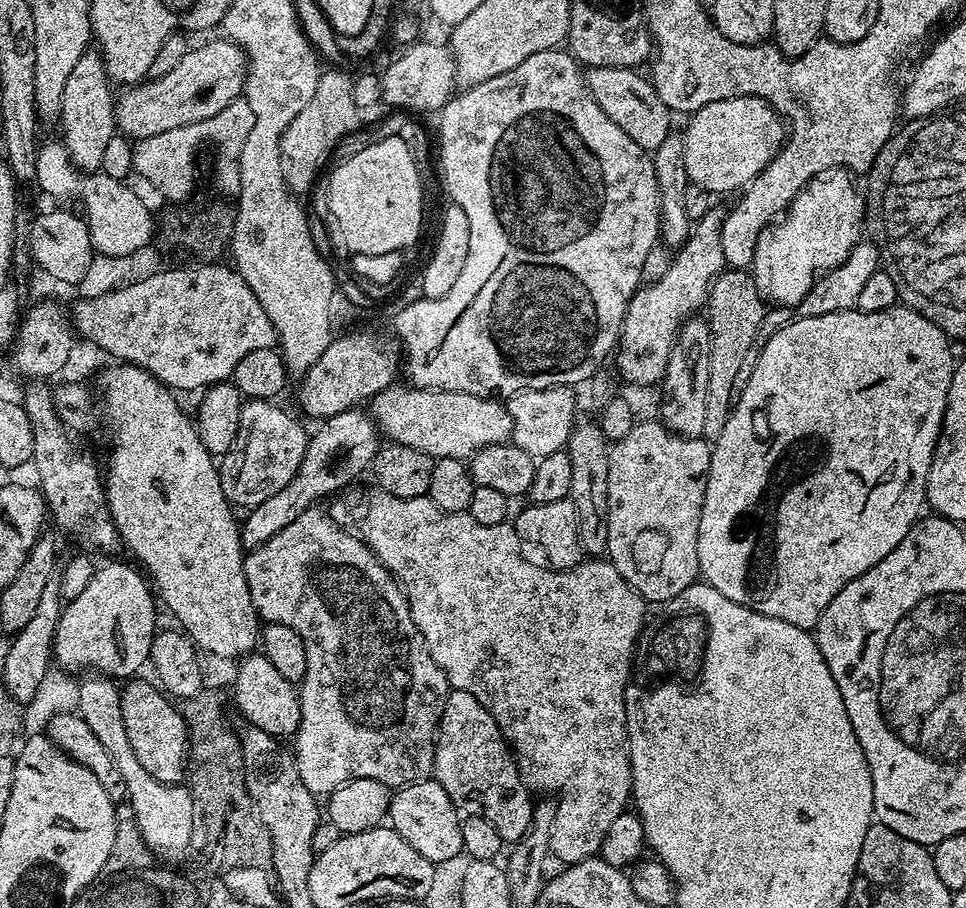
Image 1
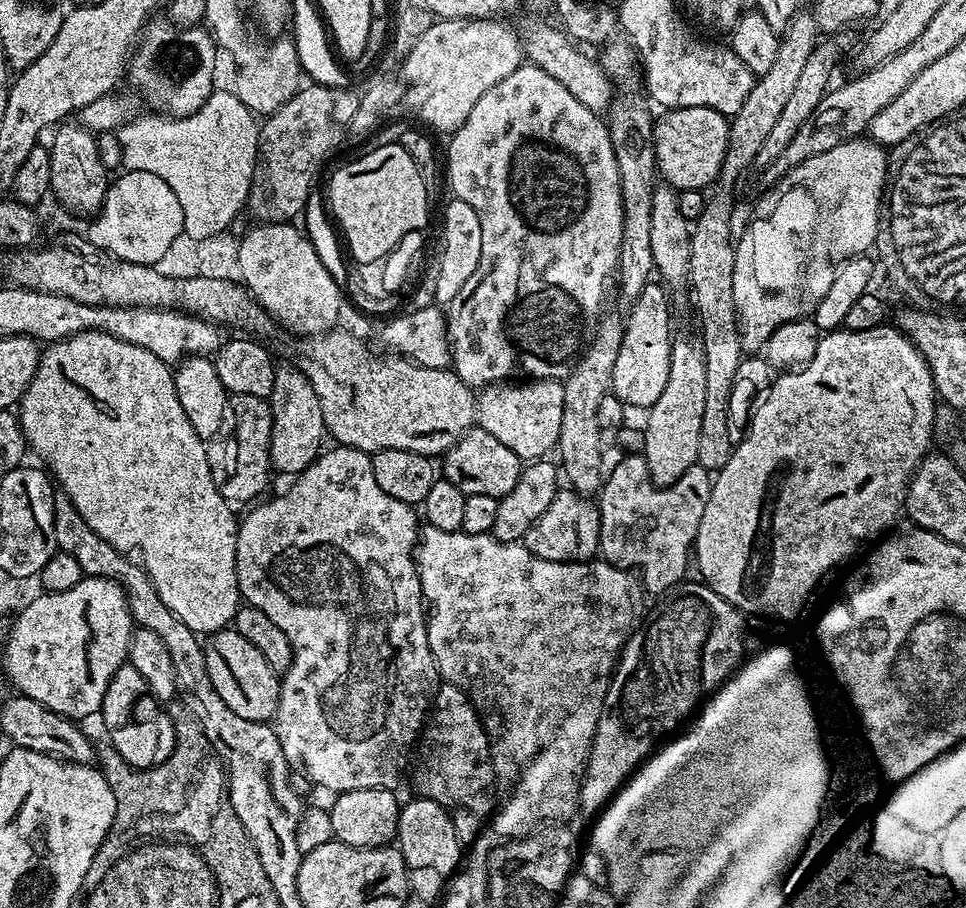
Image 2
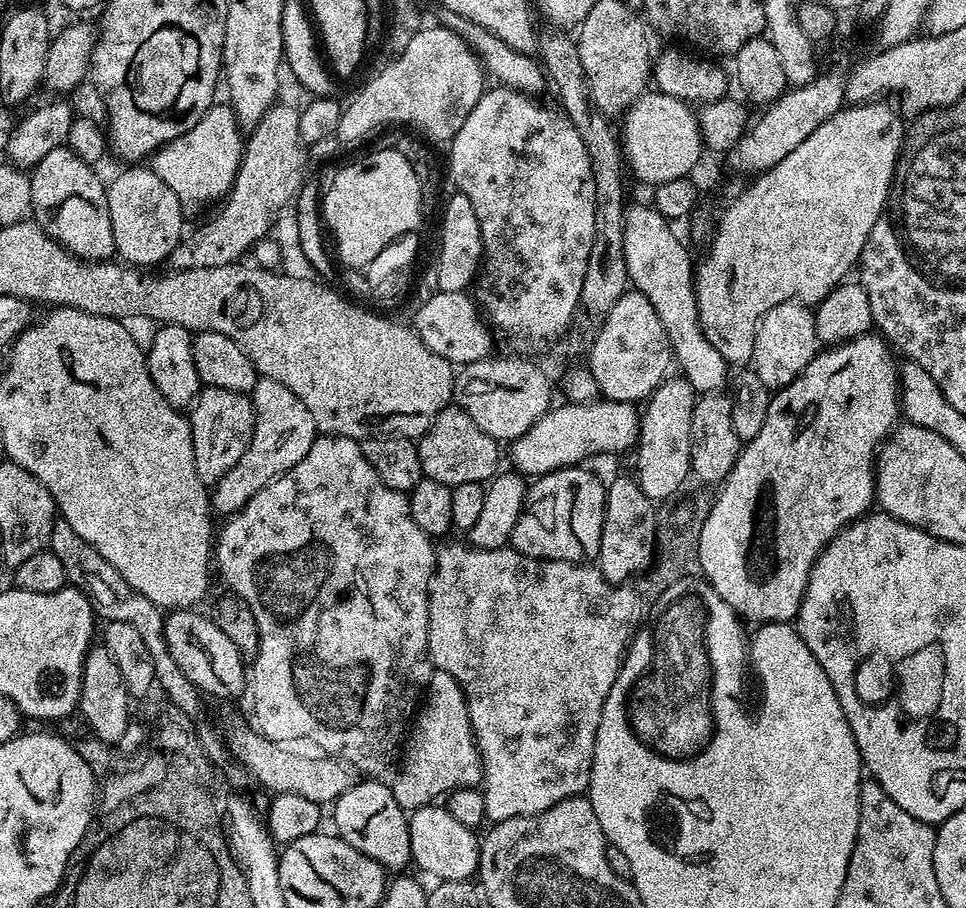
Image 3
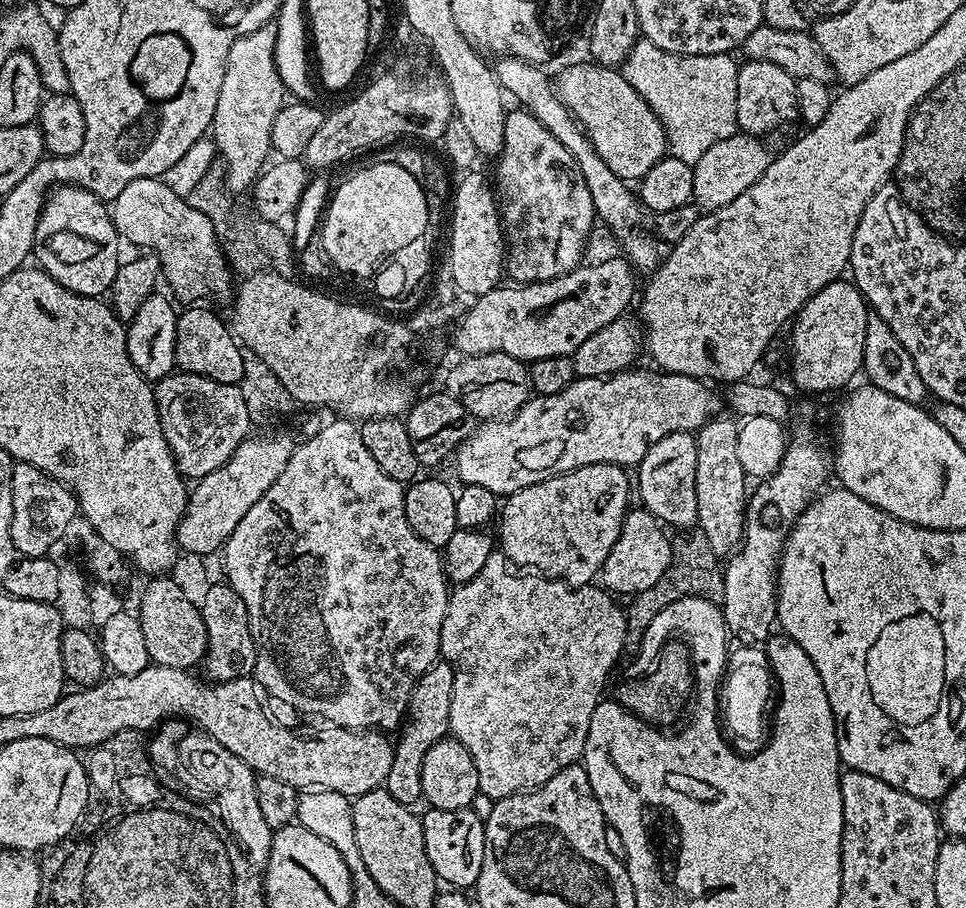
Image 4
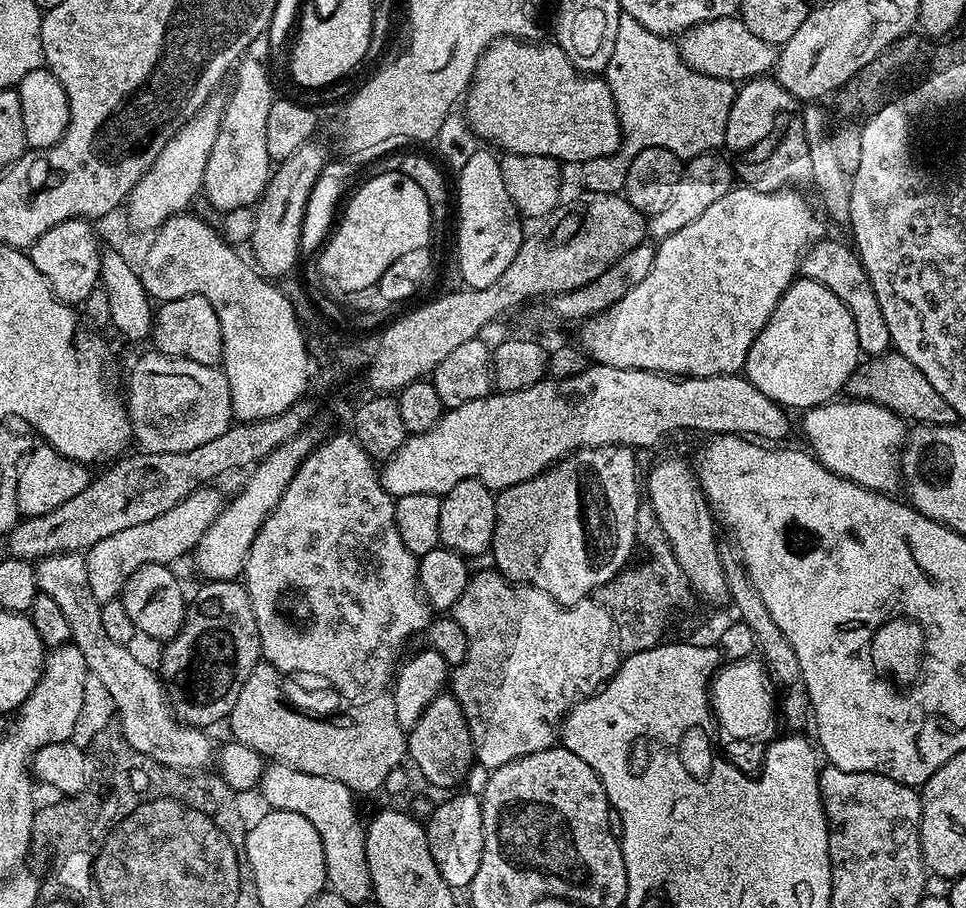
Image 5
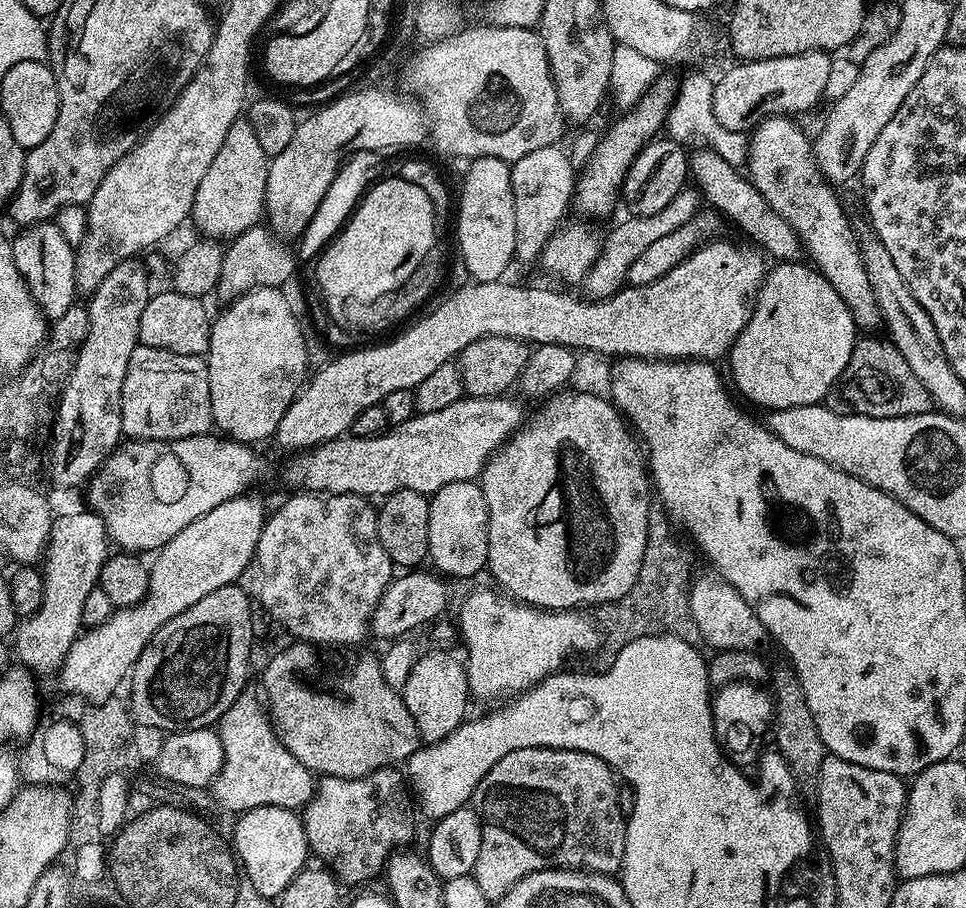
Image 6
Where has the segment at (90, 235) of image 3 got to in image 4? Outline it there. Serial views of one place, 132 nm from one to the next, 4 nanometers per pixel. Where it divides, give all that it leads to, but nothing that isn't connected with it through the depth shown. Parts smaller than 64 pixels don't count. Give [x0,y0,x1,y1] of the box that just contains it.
[31,184,122,298]

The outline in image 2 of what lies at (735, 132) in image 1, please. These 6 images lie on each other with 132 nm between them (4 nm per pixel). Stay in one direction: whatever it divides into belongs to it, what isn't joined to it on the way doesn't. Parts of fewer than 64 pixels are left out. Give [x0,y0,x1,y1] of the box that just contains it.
[650,106,729,190]

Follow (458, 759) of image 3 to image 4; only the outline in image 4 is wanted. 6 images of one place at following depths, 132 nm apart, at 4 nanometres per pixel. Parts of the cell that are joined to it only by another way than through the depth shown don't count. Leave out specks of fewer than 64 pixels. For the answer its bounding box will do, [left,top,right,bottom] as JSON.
[386,658,454,806]

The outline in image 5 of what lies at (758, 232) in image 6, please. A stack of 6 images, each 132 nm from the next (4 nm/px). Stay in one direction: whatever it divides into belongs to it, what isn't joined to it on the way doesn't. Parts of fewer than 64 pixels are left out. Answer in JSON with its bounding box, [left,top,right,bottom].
[799,238,892,357]

